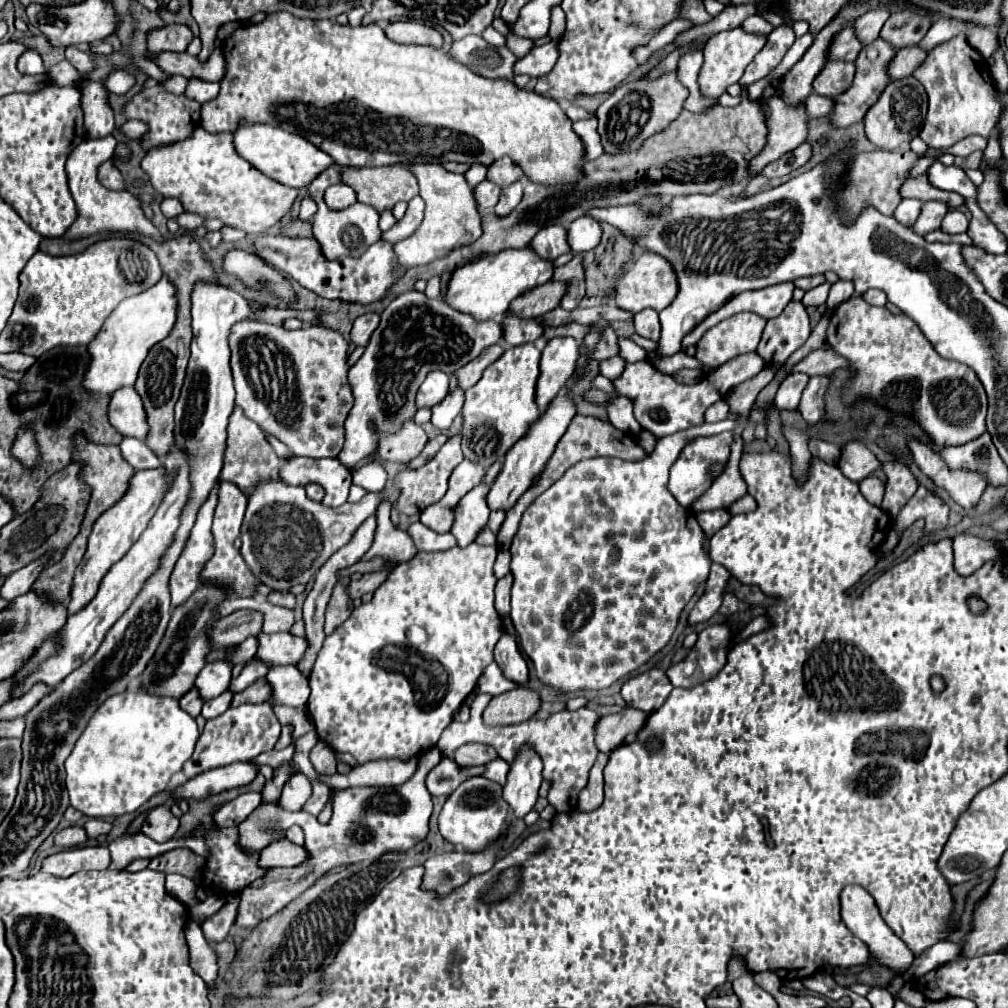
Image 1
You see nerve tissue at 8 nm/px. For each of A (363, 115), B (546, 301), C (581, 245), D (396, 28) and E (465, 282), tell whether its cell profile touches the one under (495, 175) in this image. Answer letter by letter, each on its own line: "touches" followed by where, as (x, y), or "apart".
A: touches (512, 161)
B: apart
C: apart
D: apart
E: apart

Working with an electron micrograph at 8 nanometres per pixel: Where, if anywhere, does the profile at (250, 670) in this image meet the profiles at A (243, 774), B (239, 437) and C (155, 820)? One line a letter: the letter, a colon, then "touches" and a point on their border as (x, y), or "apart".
A: apart
B: apart
C: apart

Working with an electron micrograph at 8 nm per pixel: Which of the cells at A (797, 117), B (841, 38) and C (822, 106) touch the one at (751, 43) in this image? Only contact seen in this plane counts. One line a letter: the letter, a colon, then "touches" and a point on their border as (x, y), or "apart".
A: apart
B: apart
C: apart

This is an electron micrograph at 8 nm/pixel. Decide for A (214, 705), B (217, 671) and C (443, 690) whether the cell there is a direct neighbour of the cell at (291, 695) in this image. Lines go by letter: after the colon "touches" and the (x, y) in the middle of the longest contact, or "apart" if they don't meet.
A: apart
B: apart
C: touches (310, 690)

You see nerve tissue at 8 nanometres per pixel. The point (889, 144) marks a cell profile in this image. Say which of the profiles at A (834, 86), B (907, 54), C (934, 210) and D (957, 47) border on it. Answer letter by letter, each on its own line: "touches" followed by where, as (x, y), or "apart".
A: apart
B: touches (901, 78)
C: apart
D: touches (927, 101)

